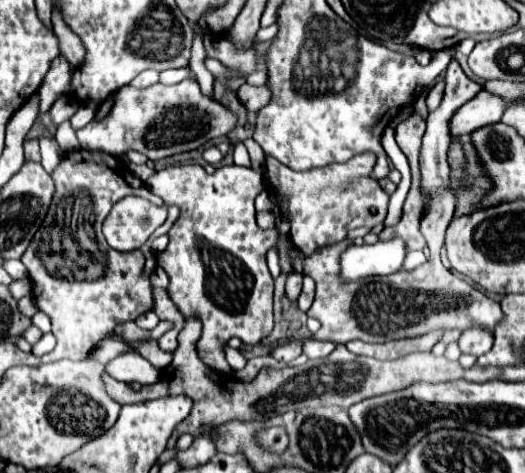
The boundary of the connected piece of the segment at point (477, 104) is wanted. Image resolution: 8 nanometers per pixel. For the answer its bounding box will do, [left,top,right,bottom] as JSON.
[452,89,508,135]

